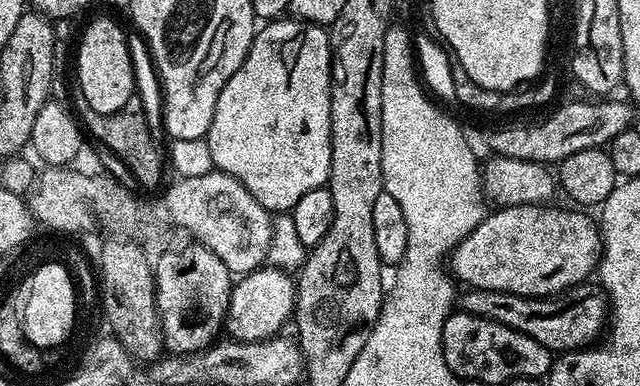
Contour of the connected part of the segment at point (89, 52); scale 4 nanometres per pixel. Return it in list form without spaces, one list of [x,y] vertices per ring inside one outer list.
[[[94,20],[82,32],[82,41],[78,44],[78,88],[86,99],[85,107],[96,114],[118,114],[129,100],[135,99],[134,74],[135,57],[128,50],[127,33],[114,20]]]

